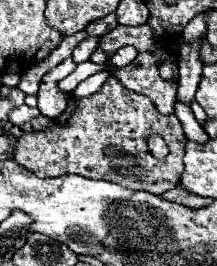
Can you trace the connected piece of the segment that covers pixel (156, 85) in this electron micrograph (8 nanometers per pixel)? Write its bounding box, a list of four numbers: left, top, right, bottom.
[73,25,179,113]

